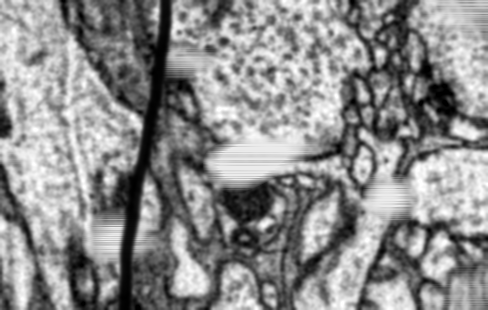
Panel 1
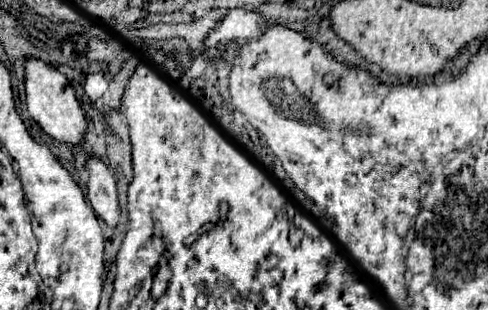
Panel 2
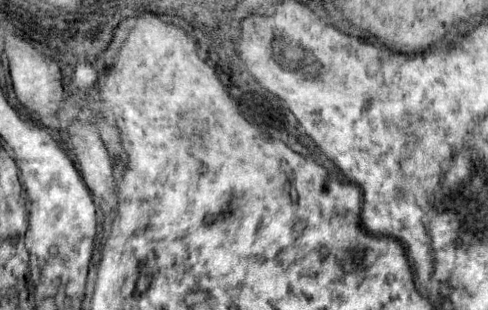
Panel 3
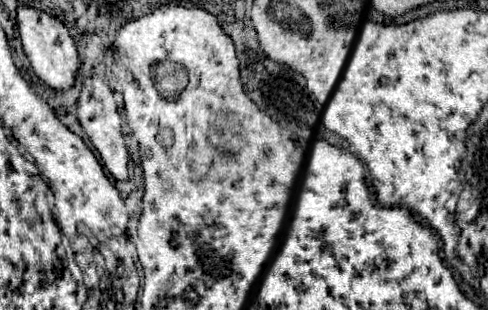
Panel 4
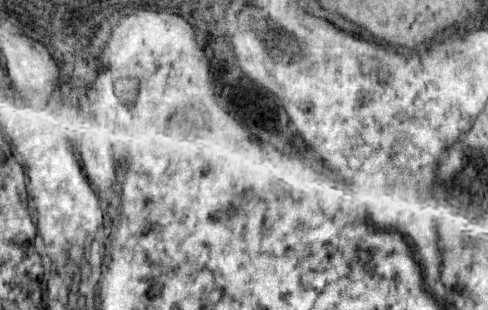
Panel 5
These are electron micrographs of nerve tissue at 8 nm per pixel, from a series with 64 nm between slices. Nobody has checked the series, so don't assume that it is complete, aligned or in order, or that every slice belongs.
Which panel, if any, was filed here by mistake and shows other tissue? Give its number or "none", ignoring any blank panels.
1

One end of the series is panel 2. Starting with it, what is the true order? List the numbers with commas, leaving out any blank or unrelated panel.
2, 3, 5, 4

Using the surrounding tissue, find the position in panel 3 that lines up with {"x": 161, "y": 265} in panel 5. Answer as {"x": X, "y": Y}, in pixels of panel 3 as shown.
{"x": 148, "y": 265}

